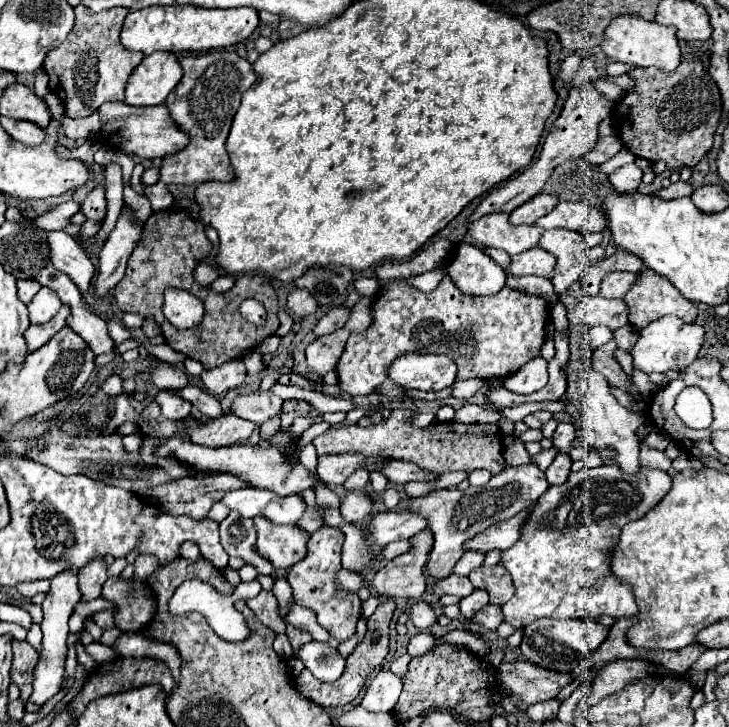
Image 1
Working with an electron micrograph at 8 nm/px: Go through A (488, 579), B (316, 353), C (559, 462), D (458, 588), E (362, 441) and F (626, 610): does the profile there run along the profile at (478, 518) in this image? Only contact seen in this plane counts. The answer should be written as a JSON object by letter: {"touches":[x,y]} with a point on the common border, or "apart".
{"A":"apart","B":"apart","C":{"touches":[546,478]},"D":{"touches":[443,577]},"E":{"touches":[501,470]},"F":{"touches":[541,496]}}

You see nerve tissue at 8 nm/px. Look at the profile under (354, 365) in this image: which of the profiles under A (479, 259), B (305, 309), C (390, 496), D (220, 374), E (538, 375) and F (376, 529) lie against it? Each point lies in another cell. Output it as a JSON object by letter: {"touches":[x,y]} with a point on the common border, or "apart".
{"A":{"touches":[470,294]},"B":"apart","C":"apart","D":"apart","E":{"touches":[521,367]},"F":"apart"}

